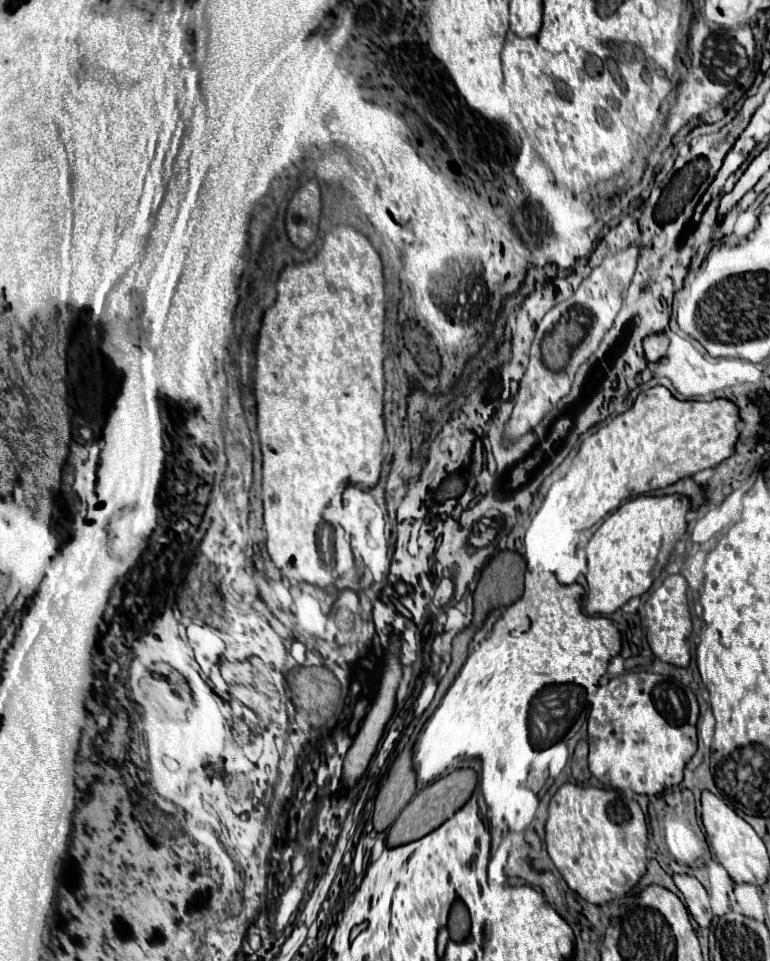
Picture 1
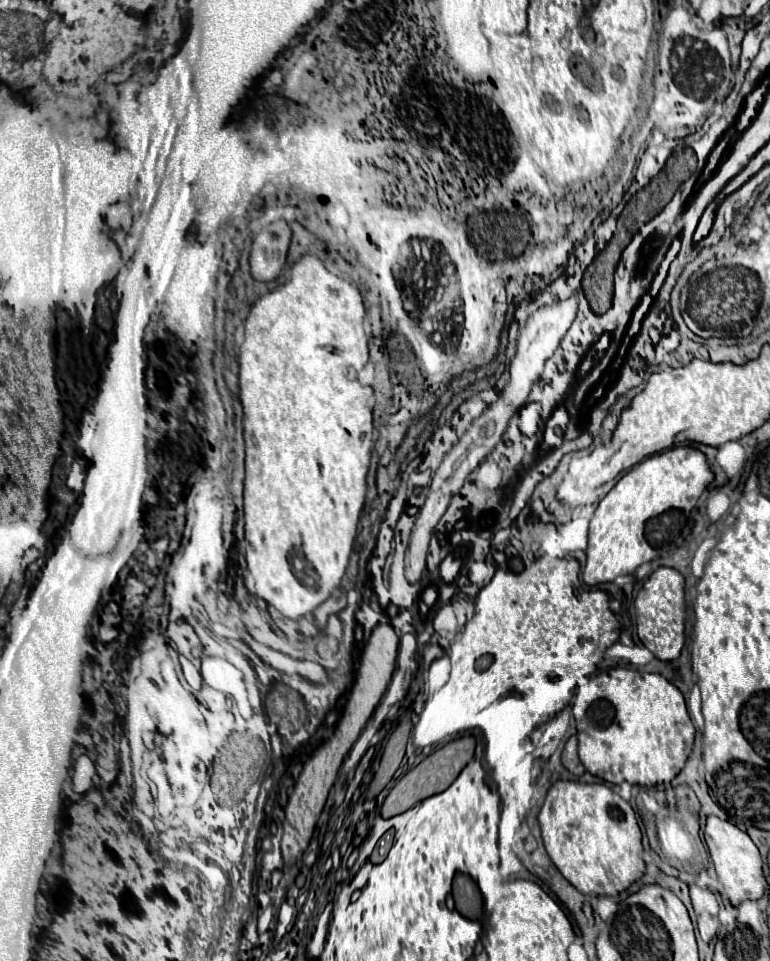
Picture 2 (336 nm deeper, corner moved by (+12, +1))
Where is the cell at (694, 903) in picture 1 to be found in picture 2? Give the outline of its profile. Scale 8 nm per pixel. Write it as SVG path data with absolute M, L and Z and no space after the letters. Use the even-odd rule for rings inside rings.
M697 885L689 887L689 895L691 895L691 903L697 915L697 929L701 933L703 941L711 941L711 937L715 937L717 929L721 927L717 913L719 913L719 905L717 899L711 891L701 889Z

